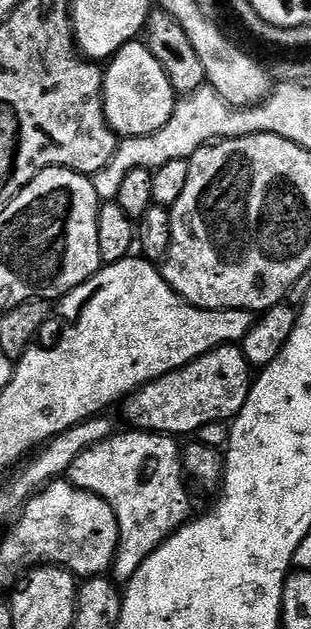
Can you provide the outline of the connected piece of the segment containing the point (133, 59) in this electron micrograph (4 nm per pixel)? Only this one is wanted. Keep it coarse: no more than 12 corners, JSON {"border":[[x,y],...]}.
{"border":[[142,40],[109,59],[108,124],[122,140],[164,128],[176,103]]}

